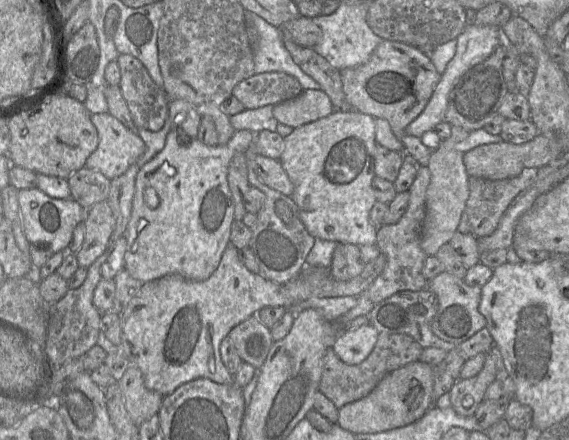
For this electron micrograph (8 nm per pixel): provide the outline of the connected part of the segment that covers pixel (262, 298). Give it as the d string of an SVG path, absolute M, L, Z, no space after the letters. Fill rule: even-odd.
M231 243L217 269L204 281L171 274L143 283L121 318L121 352L137 366L145 386L162 396L197 378L230 385L234 377L221 360L220 344L233 327L264 307L293 306L293 298L273 281L252 273L240 261Z

